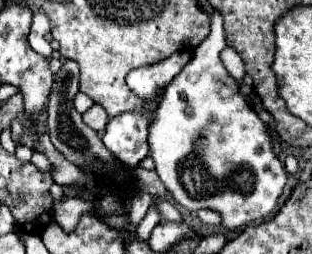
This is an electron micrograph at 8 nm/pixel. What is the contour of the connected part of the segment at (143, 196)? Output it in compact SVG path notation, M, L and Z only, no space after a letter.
M139 193L139 195L135 195L135 197L131 199L131 203L133 203L131 213L129 213L131 225L139 225L139 221L145 217L147 209L149 209L151 203L153 203L153 195L149 195L149 193Z

